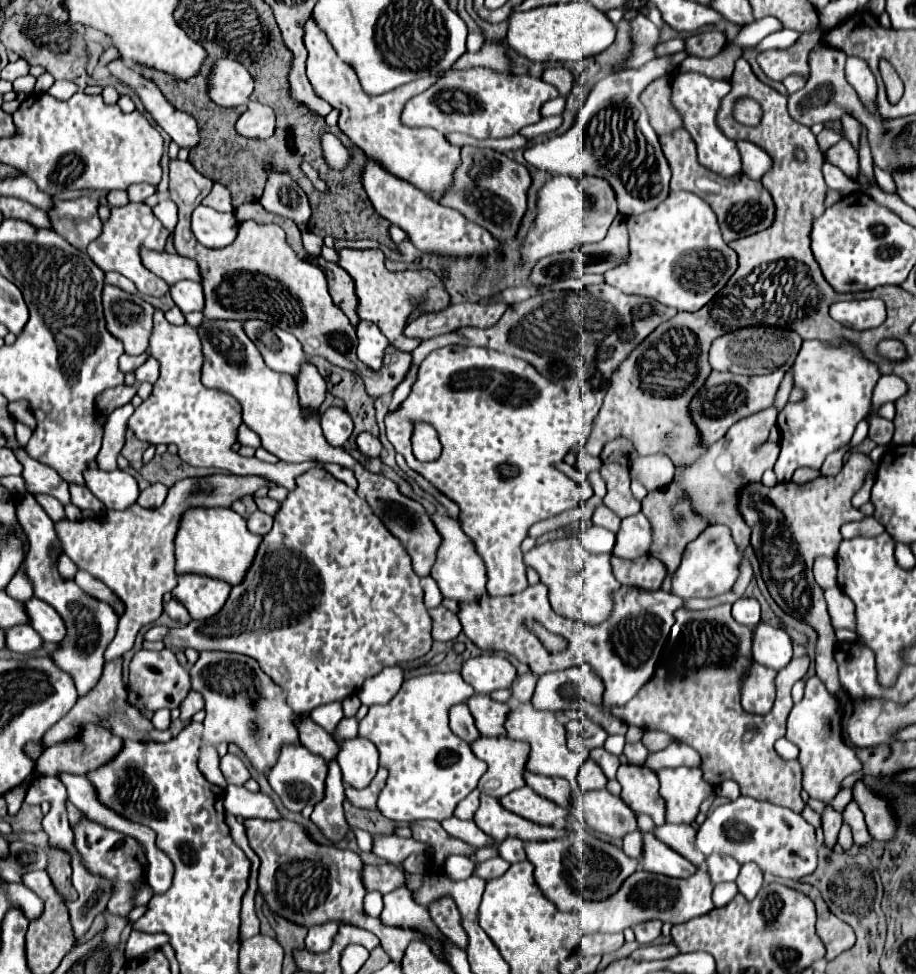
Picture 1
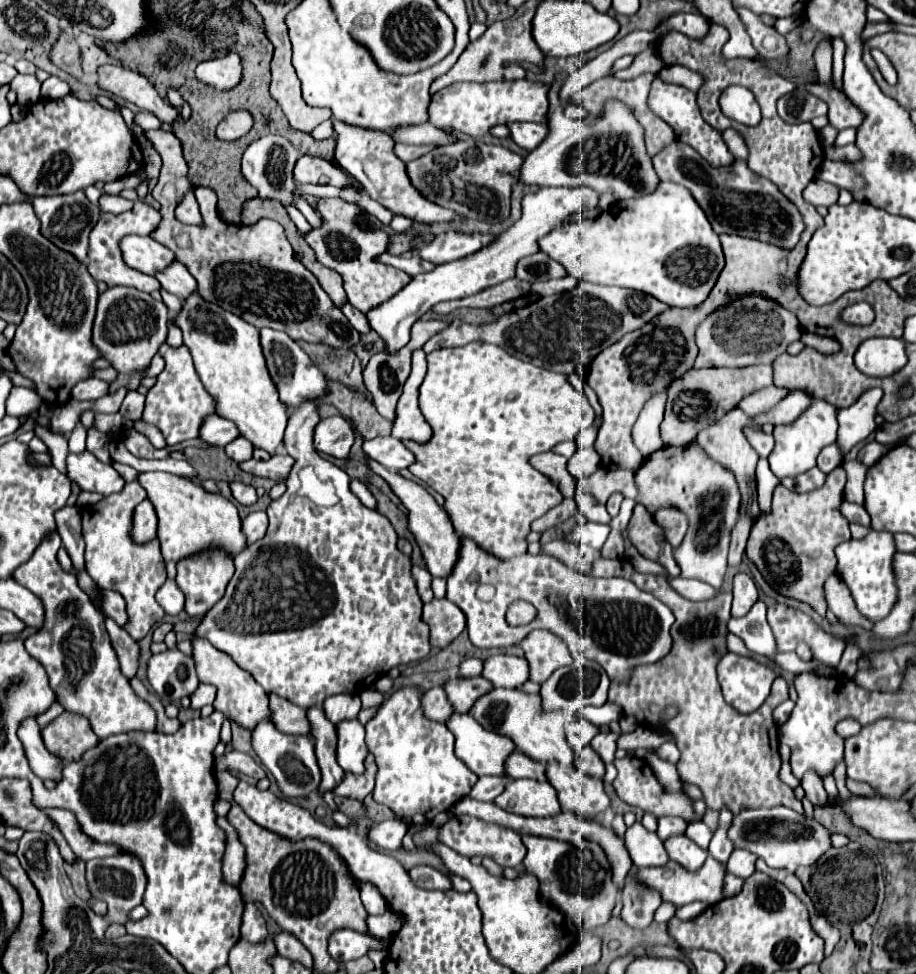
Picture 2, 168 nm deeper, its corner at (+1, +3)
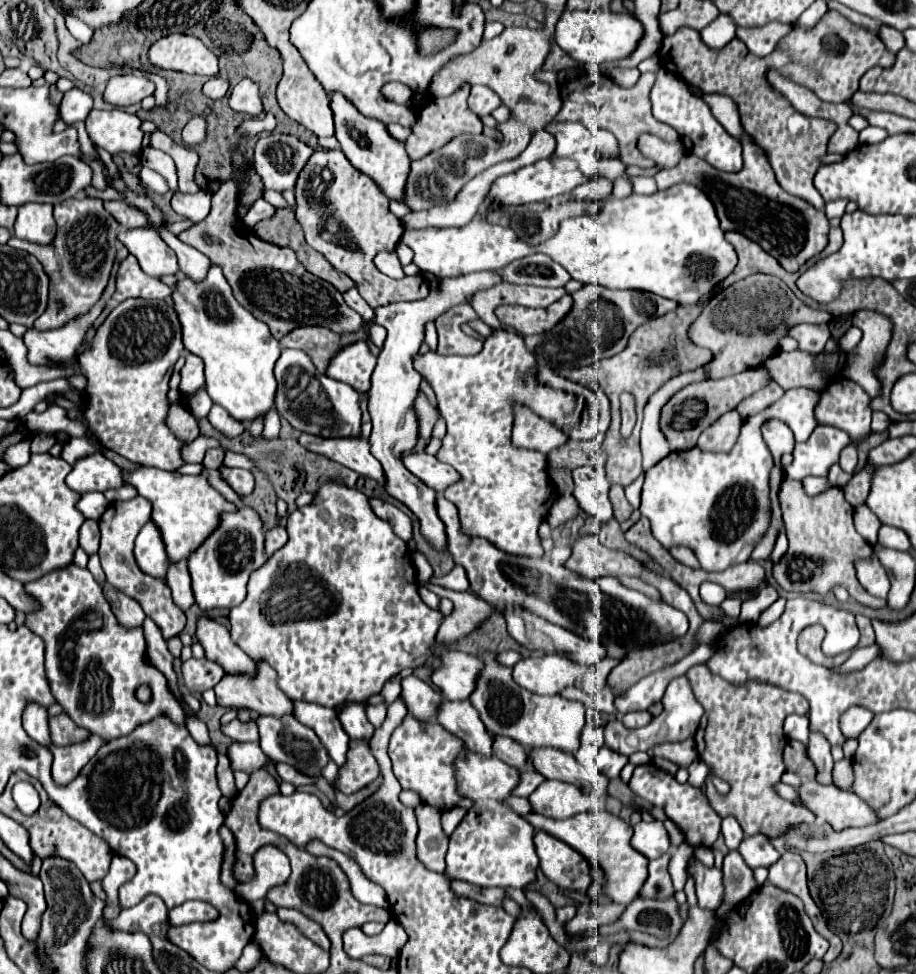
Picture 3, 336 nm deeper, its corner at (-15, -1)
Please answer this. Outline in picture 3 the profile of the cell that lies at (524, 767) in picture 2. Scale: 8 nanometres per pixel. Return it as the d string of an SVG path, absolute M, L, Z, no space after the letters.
M492 734L492 752L496 758L508 762L510 766L518 768L518 770L526 770L530 768L530 762L528 762L528 752L518 744L518 742L512 742L512 738L500 738L498 734Z

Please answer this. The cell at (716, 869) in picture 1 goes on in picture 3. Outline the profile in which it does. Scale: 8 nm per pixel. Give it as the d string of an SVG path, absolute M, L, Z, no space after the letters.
M732 816L722 818L722 828L720 828L720 832L722 832L722 836L724 836L724 840L726 840L726 846L728 846L730 850L736 850L736 846L738 846L740 840L744 838L742 828L738 826L736 818L732 818Z

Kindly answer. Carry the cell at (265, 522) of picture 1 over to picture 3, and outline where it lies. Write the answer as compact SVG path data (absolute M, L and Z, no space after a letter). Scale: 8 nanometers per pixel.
M278 524L276 528L272 528L270 532L266 532L266 556L270 558L276 550L280 550L284 544L288 542L288 534L286 528L282 524Z

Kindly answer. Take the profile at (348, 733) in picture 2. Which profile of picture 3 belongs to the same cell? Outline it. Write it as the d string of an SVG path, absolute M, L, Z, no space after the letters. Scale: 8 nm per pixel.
M344 702L344 706L338 712L338 718L340 718L344 732L350 738L356 738L356 740L362 740L362 738L370 740L372 738L374 726L368 722L362 702Z

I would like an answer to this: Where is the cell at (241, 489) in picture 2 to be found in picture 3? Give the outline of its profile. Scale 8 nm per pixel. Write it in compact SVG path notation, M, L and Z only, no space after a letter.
M220 466L218 472L220 472L220 476L230 484L230 488L232 488L238 496L248 496L248 494L254 490L254 474L252 474L250 470Z

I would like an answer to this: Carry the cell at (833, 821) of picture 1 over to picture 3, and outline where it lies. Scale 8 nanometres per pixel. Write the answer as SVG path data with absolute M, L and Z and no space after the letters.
M812 734L808 736L808 756L810 760L816 764L818 768L818 776L816 780L822 784L832 784L832 754L830 754L830 746L828 740L824 738L824 734Z

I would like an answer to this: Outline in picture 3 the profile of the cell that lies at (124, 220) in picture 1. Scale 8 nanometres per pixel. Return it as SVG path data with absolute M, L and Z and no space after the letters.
M126 256L120 262L116 272L116 292L112 296L116 302L124 302L128 298L164 300L170 294L172 294L172 288L162 284L158 278L144 274L134 256Z

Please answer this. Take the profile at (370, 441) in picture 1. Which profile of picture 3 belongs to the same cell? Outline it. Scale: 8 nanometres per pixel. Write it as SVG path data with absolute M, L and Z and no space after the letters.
M426 452L406 454L404 466L438 494L442 494L448 486L452 486L460 480L460 474L452 466L442 464L436 456L430 456Z

